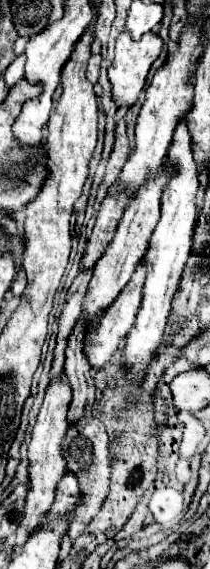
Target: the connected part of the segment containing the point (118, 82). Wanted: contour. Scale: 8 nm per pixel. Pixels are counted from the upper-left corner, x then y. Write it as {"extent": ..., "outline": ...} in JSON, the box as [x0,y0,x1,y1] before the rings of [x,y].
{"extent":[107,33,163,107],"outline":[[[121,33],[117,37],[115,57],[113,57],[111,67],[107,69],[107,77],[109,77],[109,83],[111,83],[111,97],[119,107],[123,107],[123,105],[133,107],[137,103],[137,99],[139,99],[139,95],[145,87],[145,77],[149,73],[149,67],[159,57],[161,47],[163,47],[163,41],[155,33],[147,33],[139,41],[133,41],[129,33]]]}

